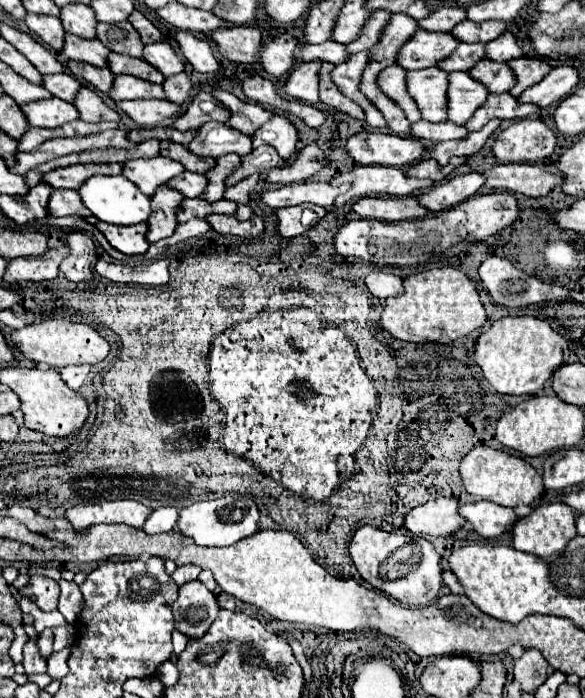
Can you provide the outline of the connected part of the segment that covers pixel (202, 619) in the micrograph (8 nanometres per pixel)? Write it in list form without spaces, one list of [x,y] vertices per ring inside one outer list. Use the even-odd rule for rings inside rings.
[[[189,581],[179,589],[179,597],[173,603],[175,629],[189,639],[199,639],[209,631],[219,613],[215,595],[201,583]]]

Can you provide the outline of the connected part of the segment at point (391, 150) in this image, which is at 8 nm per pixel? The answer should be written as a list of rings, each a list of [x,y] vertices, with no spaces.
[[[361,131],[347,139],[347,155],[359,165],[403,167],[423,157],[423,145],[415,137],[399,137],[393,133]]]

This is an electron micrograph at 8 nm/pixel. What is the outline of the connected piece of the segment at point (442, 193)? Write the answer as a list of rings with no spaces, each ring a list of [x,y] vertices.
[[[481,173],[459,175],[449,181],[433,185],[429,191],[417,195],[417,201],[431,213],[437,213],[437,211],[449,209],[449,207],[473,197],[481,189],[483,183],[485,183],[485,179],[481,177]]]

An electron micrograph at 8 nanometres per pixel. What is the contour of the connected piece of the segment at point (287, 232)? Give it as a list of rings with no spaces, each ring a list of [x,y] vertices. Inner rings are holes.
[[[297,205],[297,207],[287,207],[287,209],[279,209],[275,211],[275,223],[277,223],[277,233],[281,237],[297,237],[301,233],[307,231],[305,225],[301,225],[301,213],[303,213],[303,207]]]

